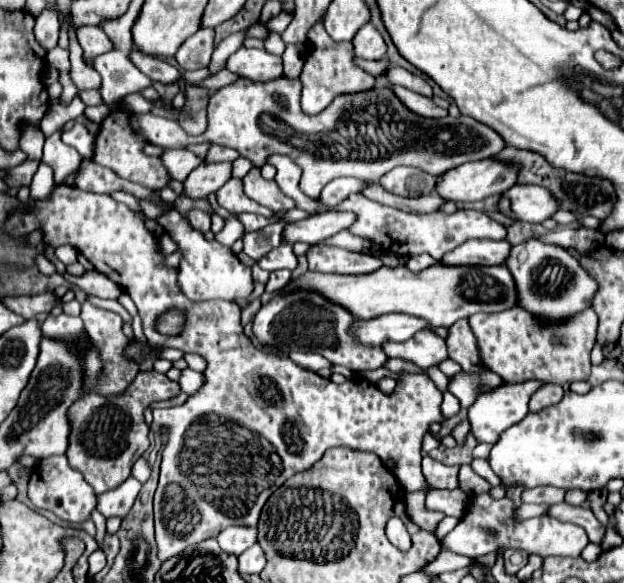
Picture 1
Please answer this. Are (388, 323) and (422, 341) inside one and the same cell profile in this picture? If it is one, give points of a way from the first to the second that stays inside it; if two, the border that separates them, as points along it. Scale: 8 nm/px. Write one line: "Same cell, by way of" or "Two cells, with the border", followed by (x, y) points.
Two cells, with the border (381, 347), (385, 342), (393, 341), (396, 343), (403, 343), (409, 341), (409, 338), (412, 338), (419, 330), (431, 329)

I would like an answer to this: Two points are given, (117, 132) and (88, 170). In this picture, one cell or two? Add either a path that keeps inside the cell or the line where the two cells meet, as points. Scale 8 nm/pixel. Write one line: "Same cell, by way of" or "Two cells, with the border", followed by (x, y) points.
Two cells, with the border (93, 157), (95, 162), (110, 168), (121, 178), (154, 190)

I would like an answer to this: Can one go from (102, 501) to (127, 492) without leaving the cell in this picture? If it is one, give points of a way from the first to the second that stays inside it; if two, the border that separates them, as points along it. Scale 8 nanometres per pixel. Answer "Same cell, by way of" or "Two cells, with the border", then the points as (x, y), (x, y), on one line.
Same cell, by way of (114, 499)

